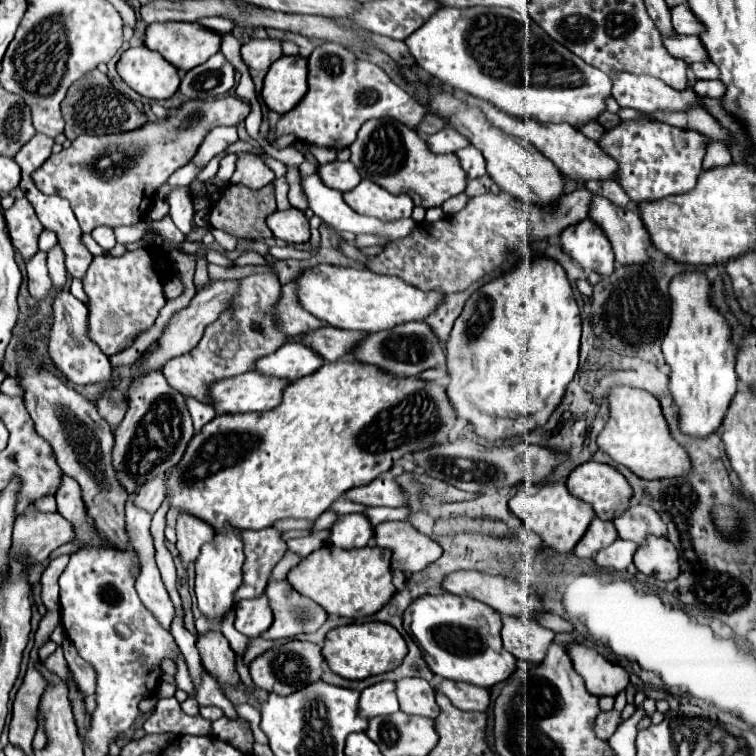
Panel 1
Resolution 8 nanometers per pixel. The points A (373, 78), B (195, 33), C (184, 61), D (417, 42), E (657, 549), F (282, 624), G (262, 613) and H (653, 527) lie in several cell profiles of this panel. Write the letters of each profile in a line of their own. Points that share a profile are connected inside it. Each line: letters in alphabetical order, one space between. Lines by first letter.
A
B C
D
E
F
G
H

